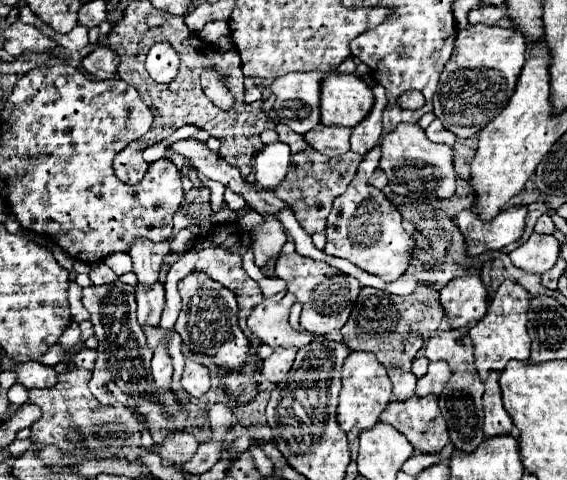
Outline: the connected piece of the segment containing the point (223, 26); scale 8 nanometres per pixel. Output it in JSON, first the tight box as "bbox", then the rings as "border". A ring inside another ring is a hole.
{"bbox":[199,22,229,42],"border":[[[209,22],[209,24],[205,24],[205,28],[199,32],[199,38],[205,40],[205,42],[215,42],[219,36],[225,36],[225,34],[229,34],[227,22]]]}

